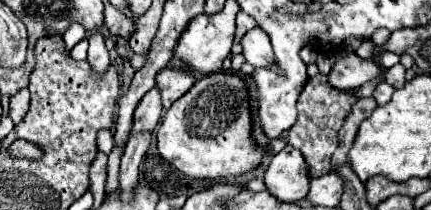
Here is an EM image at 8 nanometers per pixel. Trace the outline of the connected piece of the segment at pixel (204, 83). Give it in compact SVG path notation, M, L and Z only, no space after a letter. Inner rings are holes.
M215 72L199 78L167 112L157 130L159 154L189 178L213 180L239 176L261 164L265 150L251 138L249 98L243 80L235 72ZM205 94L205 124L201 100Z

